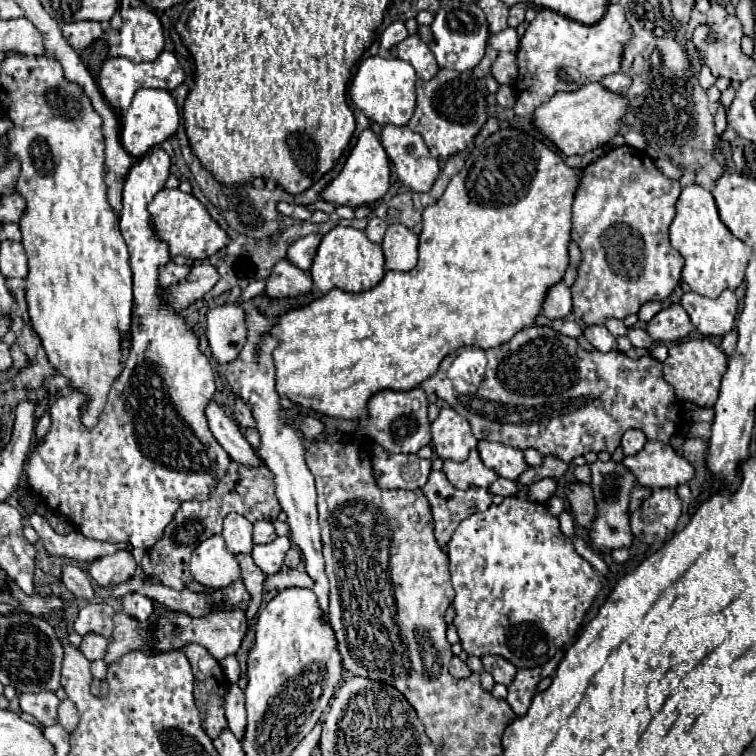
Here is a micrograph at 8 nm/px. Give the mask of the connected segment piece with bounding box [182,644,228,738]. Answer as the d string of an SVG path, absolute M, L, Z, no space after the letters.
M186 644L182 652L190 660L194 674L194 702L200 710L202 728L210 738L216 738L222 728L228 726L224 716L224 694L228 680L212 654L200 644Z

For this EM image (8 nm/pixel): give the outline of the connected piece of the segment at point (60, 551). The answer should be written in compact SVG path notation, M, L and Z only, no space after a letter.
M34 514L30 518L30 526L38 532L38 536L42 538L44 548L50 556L66 556L66 558L72 558L78 562L92 562L96 558L110 556L118 550L132 552L130 544L110 544L110 542L90 540L90 538L84 538L78 530L72 530L68 536L60 536L50 528L48 520L38 514Z

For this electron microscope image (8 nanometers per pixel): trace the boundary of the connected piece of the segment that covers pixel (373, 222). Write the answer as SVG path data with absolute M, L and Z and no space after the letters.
M374 216L374 218L370 218L370 220L368 220L368 226L366 226L366 236L368 236L372 242L380 244L380 242L382 242L382 238L384 238L386 228L388 228L386 220L382 220L382 218Z

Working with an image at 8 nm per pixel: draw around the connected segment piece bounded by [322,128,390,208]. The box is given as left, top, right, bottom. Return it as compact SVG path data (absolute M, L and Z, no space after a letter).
M366 128L360 134L356 146L352 148L340 176L336 176L322 190L322 200L332 202L336 206L344 204L344 206L350 206L350 208L358 208L358 206L372 204L372 202L384 198L388 188L390 188L390 160L388 160L388 154L386 154L384 146L380 144L380 138L370 128Z

